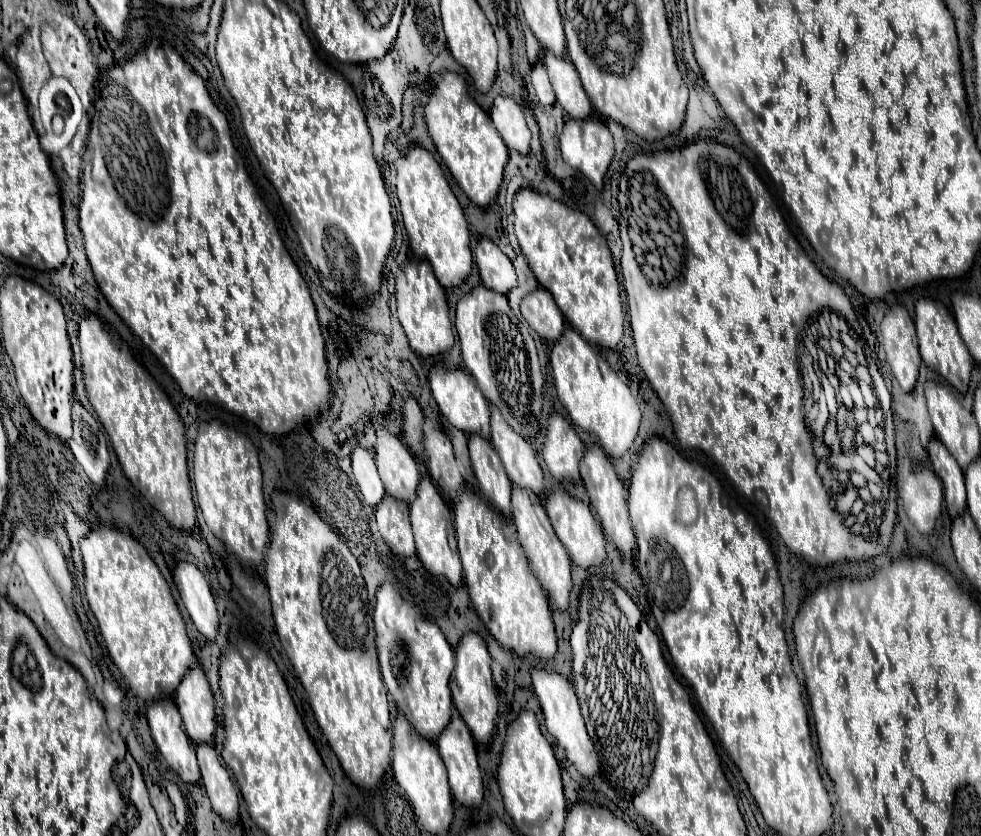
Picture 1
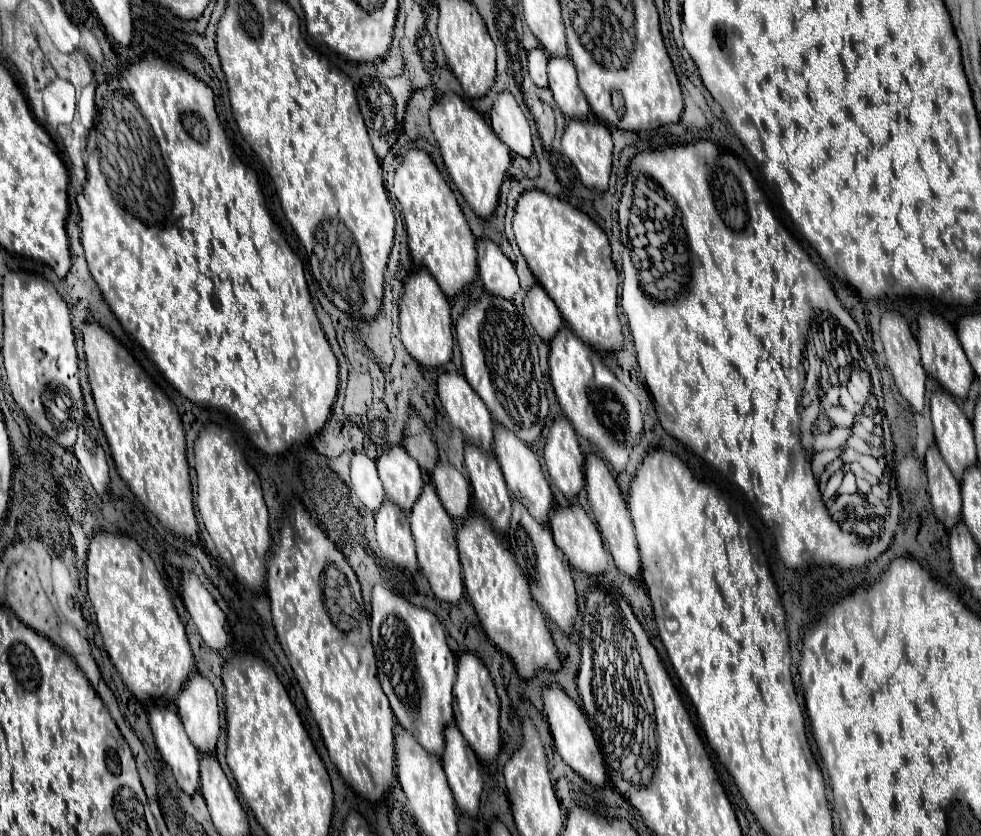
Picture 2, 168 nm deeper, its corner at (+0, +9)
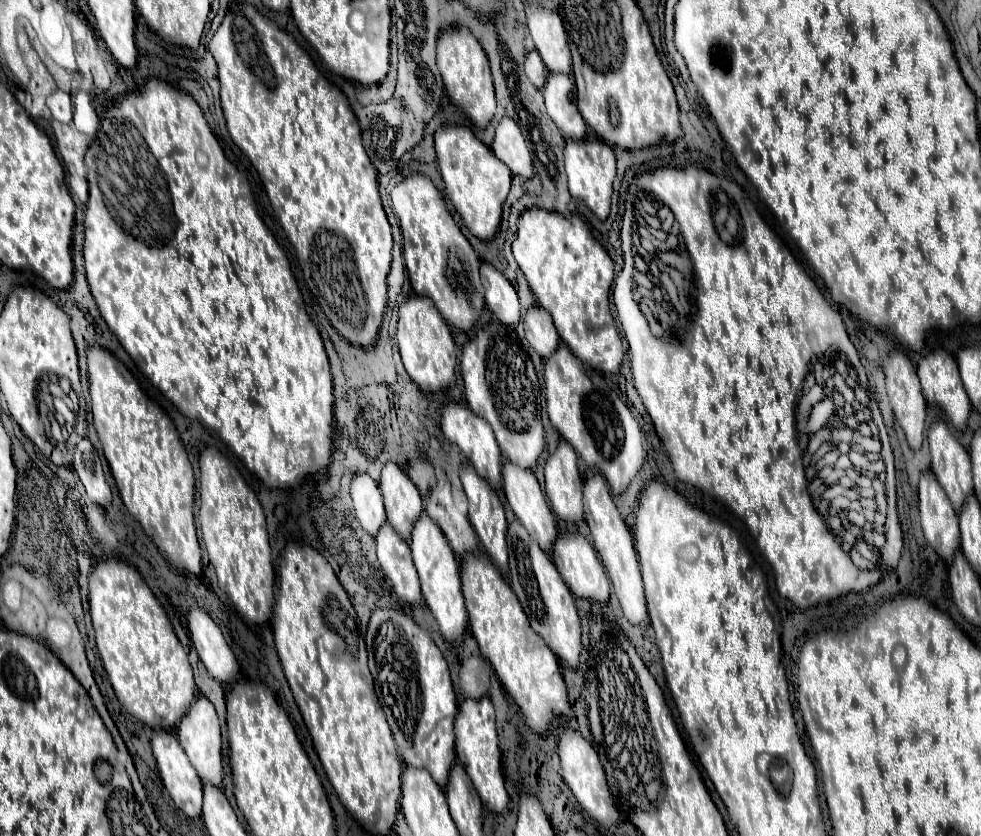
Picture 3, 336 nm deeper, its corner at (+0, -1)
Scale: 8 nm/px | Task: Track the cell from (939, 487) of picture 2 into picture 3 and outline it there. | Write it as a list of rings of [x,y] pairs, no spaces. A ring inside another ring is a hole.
[[[925,471],[919,481],[919,515],[925,539],[949,565],[959,551],[959,519],[931,471]]]

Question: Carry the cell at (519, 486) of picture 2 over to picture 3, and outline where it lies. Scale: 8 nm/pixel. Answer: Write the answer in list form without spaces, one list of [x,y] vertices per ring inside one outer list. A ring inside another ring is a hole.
[[[505,459],[503,461],[503,491],[505,491],[505,499],[511,505],[515,517],[519,519],[519,523],[529,531],[529,535],[537,541],[537,545],[549,555],[551,547],[557,539],[557,525],[555,525],[553,513],[541,493],[541,487],[539,487],[539,481],[535,479],[535,475],[527,469],[515,467],[513,463],[507,463],[507,459]]]

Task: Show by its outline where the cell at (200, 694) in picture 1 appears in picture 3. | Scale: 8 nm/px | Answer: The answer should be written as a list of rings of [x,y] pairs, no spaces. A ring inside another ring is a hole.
[[[199,695],[195,699],[195,703],[191,705],[191,709],[187,711],[187,715],[179,721],[177,725],[177,737],[181,747],[185,749],[189,761],[193,763],[193,767],[197,769],[199,777],[203,783],[211,783],[215,787],[221,787],[223,781],[223,759],[221,759],[221,731],[219,731],[219,719],[215,713],[215,707],[211,705],[211,701],[203,695]]]

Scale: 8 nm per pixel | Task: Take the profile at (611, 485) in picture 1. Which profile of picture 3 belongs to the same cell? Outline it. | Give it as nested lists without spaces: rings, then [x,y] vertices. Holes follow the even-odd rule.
[[[599,473],[589,477],[583,485],[583,507],[585,507],[585,521],[587,521],[591,537],[593,537],[593,545],[595,545],[595,549],[603,561],[603,567],[613,583],[613,589],[621,603],[623,615],[633,625],[645,625],[647,623],[647,607],[645,607],[641,569],[639,569],[639,561],[637,561],[637,551],[633,547],[633,537],[611,499],[605,479]]]

